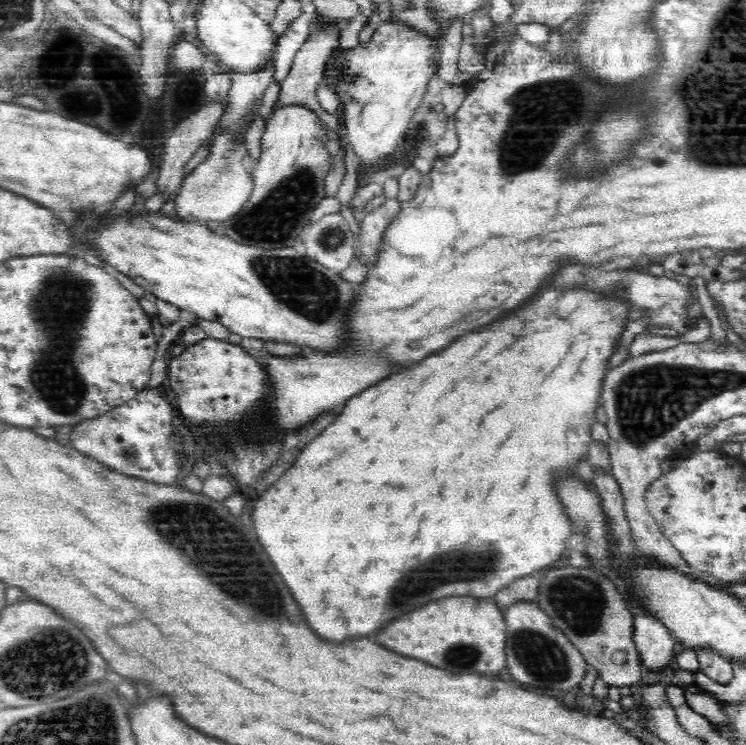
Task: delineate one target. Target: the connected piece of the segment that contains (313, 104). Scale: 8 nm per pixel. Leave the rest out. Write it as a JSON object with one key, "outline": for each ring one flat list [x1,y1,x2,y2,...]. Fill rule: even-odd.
{"outline":[[318,15,312,20,310,25,310,34,306,39,305,44,297,52,295,59,293,60,293,65,291,66,291,71,288,73,287,77,280,84,280,96,274,104,274,111,284,105,302,105,312,109,316,112,316,115,324,121,324,124,330,126,330,129,337,132,338,118,336,115,328,113,326,110,322,109,318,99,316,97,316,87,317,83,321,81,324,76,324,63,328,60,328,56,334,47,339,46,339,36,340,30,339,26,335,26,336,19,332,16]]}

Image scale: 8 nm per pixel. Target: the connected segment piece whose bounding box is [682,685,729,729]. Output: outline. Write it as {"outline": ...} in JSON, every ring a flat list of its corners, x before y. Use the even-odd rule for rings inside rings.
{"outline":[[687,685,682,687,685,700,694,712,704,716,712,726,718,725,720,729,727,729,726,713,721,709,720,701,714,694,704,691,698,685]]}

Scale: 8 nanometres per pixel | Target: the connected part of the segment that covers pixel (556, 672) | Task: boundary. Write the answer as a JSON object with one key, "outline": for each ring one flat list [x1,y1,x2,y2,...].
{"outline":[[528,602,514,604,502,611,505,617,508,670,514,676,514,680,520,682,520,686,524,690,538,692,538,694,556,696,556,692,560,692,566,697,576,691,579,688,580,682,586,678,588,663,585,662,580,650,570,642,570,639,559,628,553,625,552,619,540,607,536,606,536,604,528,604]]}

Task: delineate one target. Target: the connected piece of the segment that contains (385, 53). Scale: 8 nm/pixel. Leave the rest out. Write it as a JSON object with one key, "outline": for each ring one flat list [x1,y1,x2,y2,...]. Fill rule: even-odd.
{"outline":[[390,20,378,25,368,46,356,46,344,54,344,72,350,76,338,84,338,90,340,100,346,104,346,140,350,140,347,146,362,162,375,165,394,153,400,136,404,136,410,118,427,93,426,86,434,78,432,56,436,46,438,42,428,40,415,28]]}

